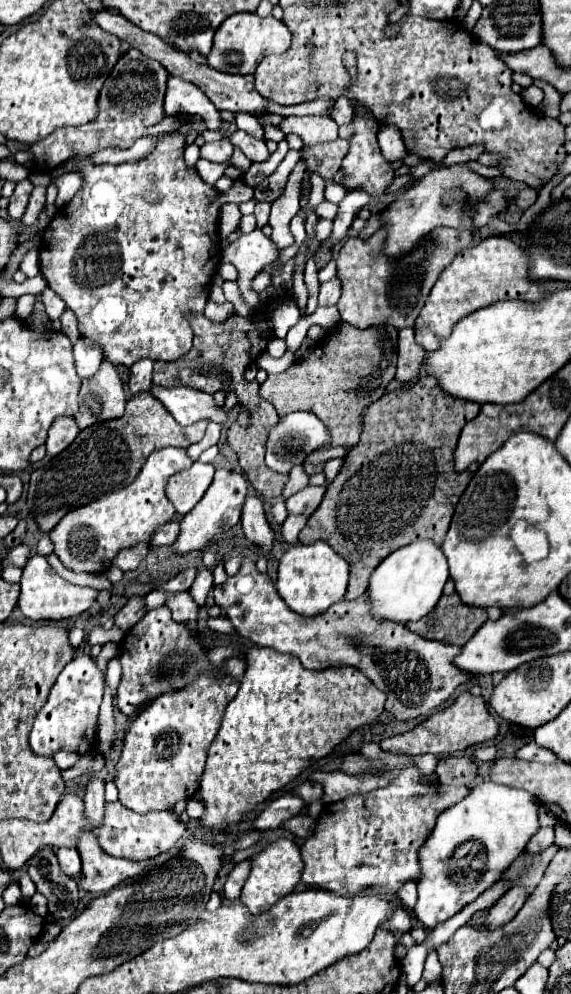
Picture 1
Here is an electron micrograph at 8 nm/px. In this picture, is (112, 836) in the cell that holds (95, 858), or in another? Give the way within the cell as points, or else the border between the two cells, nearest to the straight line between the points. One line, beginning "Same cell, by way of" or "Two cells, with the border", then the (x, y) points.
Two cells, with the border (92, 830), (92, 834), (96, 837), (96, 840), (99, 842), (101, 849), (111, 857), (118, 857), (135, 861), (142, 861), (143, 859), (155, 858)

